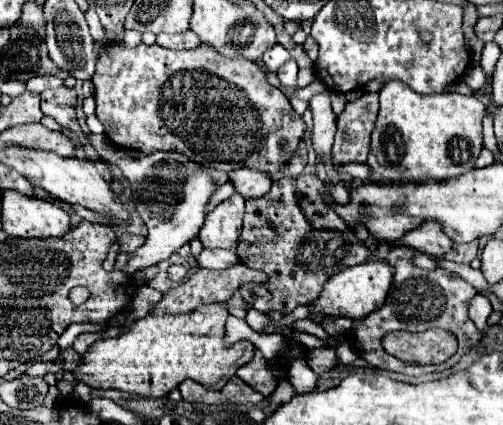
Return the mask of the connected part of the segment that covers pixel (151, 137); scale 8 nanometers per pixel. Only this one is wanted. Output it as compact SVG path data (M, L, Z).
M107 43L101 49L91 81L95 85L95 113L105 127L105 135L115 145L141 153L153 153L157 149L179 151L191 161L211 169L235 171L241 167L255 167L265 173L275 173L291 159L305 133L305 123L291 109L285 93L267 81L265 71L257 67L255 61L223 57L203 43L185 51L171 51L145 43L133 49L125 43Z

